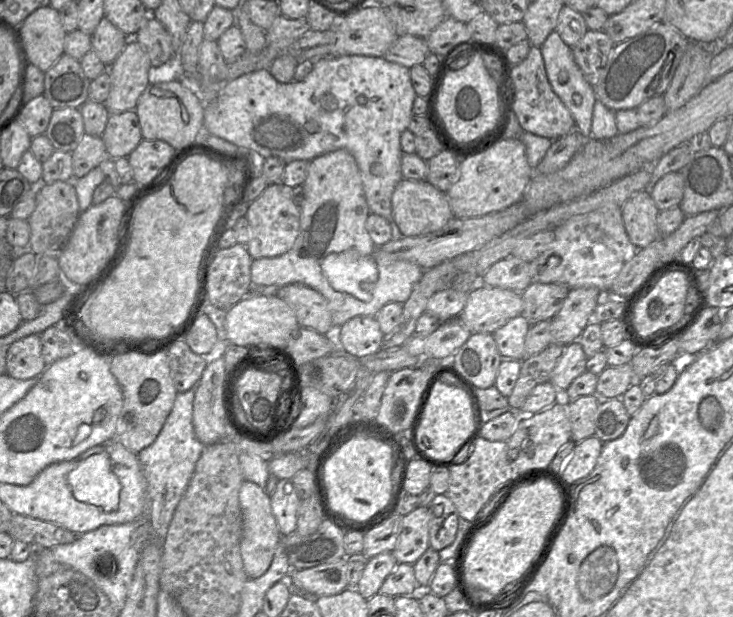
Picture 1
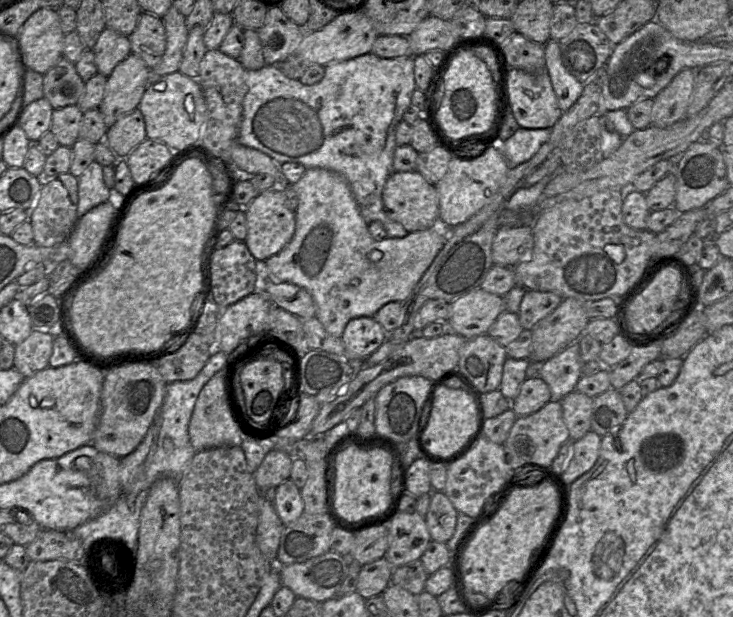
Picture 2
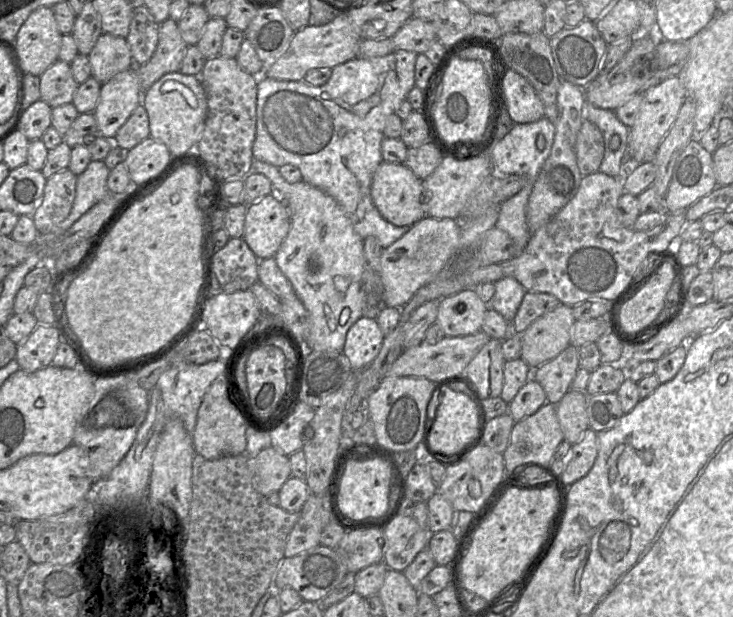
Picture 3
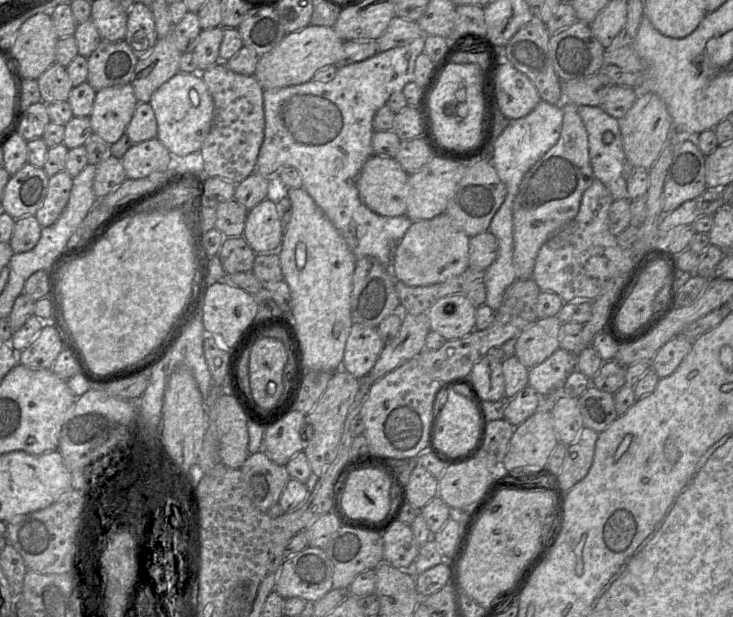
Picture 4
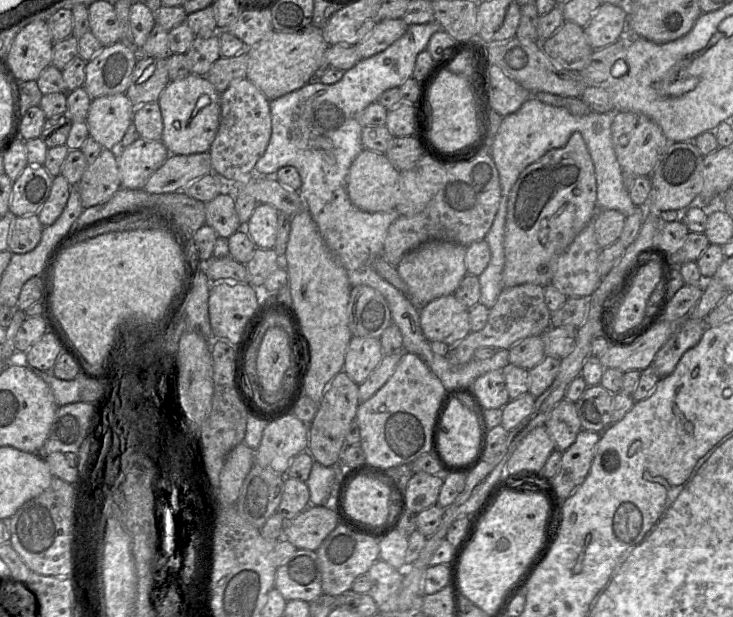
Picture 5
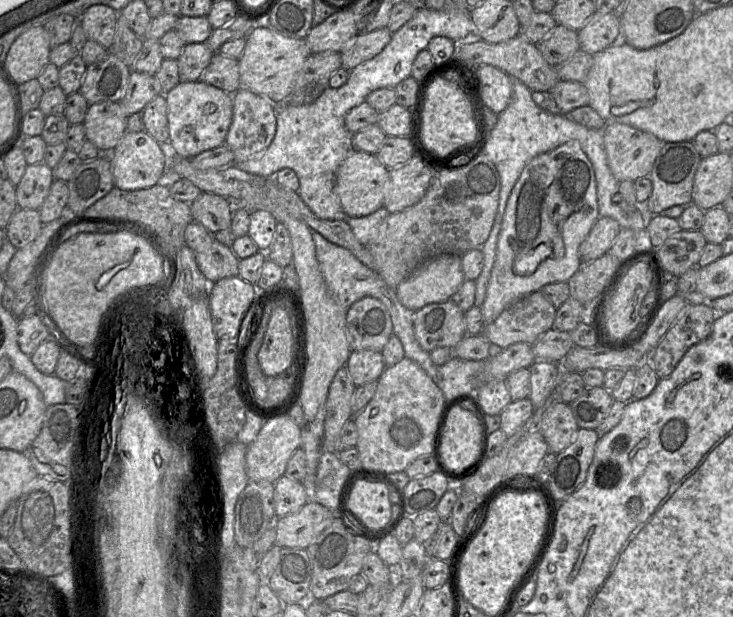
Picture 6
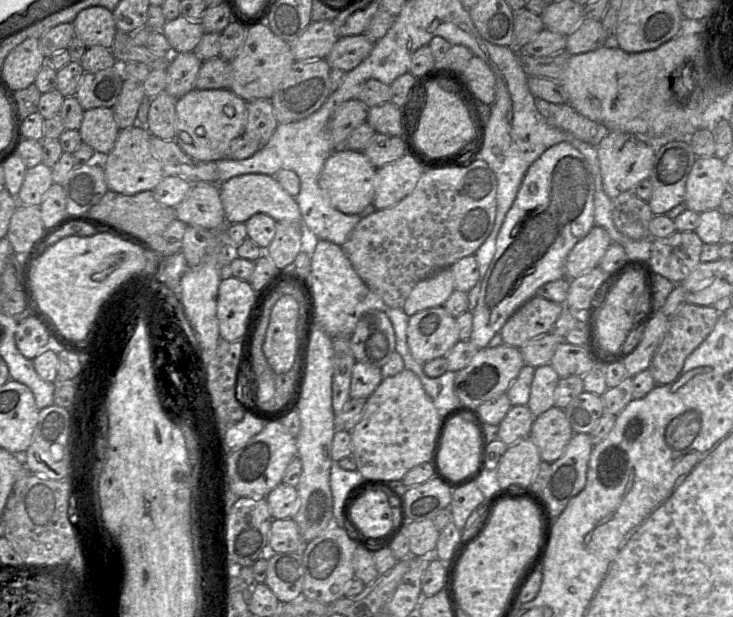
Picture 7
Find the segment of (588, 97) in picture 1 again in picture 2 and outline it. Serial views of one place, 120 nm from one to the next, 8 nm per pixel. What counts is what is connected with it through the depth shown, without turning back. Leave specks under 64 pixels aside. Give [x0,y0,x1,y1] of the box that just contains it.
[544,39,584,112]

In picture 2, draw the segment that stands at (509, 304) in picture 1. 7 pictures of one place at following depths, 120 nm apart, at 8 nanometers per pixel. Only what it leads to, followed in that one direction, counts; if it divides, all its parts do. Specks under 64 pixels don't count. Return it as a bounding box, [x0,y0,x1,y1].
[447,288,506,340]

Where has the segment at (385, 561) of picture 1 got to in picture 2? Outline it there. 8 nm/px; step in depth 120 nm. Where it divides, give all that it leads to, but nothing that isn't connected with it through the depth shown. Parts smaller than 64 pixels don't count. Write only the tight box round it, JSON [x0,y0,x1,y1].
[356,557,393,599]

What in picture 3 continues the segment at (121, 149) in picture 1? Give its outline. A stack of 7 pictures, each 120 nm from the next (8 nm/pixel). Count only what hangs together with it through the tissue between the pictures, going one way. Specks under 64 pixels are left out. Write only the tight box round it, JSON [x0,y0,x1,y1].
[112,104,149,151]

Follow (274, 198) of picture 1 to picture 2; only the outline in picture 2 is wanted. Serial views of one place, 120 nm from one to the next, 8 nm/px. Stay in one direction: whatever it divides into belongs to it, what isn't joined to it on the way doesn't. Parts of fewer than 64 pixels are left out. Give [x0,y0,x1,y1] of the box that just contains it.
[244,187,296,263]

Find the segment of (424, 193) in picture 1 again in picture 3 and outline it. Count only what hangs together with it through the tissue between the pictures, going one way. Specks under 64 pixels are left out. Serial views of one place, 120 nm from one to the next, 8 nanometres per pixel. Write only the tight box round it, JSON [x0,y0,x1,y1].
[371,161,426,227]

